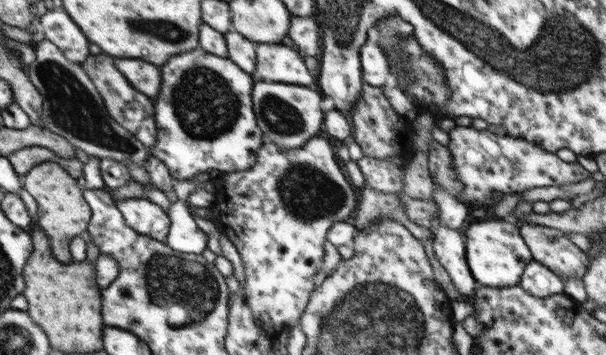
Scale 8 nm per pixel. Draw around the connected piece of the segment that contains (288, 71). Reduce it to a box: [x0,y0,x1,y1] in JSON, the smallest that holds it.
[254,43,317,88]

